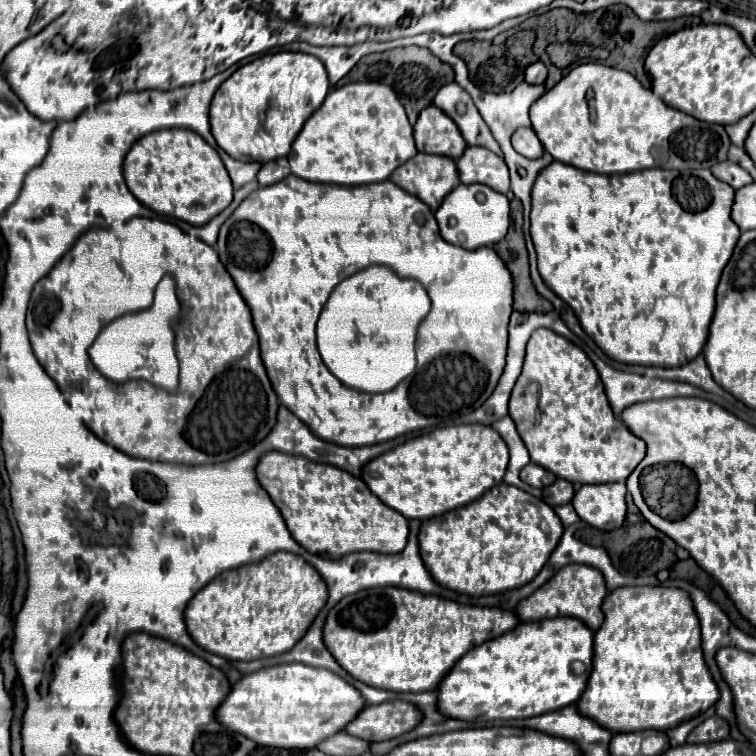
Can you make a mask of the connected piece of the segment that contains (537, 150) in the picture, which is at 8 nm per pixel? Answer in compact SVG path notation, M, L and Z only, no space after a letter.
M518 129L512 135L512 145L520 155L524 155L528 159L536 159L536 157L544 155L544 147L540 145L540 139L536 137L536 133L532 129Z

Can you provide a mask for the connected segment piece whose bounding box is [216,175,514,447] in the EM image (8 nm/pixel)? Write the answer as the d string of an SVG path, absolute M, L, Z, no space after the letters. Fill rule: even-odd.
M288 175L274 185L260 187L242 201L232 217L220 227L216 249L252 311L254 327L260 337L262 361L280 403L324 441L360 447L442 425L444 421L460 417L464 409L466 413L478 409L496 389L500 373L504 373L508 321L514 303L514 283L506 263L492 247L468 251L446 243L438 235L438 223L428 205L394 185L390 179L372 183L370 187L340 187L310 183L296 175ZM370 265L388 265L396 269L398 275L420 281L430 295L432 309L418 327L416 373L406 377L396 389L372 395L366 403L366 395L348 389L326 369L316 349L314 327L332 289L348 275Z

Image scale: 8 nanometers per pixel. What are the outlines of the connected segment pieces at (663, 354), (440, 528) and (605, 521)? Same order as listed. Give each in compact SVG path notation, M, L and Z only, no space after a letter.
M554 161L552 165L544 167L536 179L536 185L532 189L532 213L530 213L530 221L532 221L532 227L530 227L530 235L532 235L532 241L534 241L534 249L536 249L536 255L538 255L538 271L544 279L544 283L562 299L566 301L574 313L578 315L580 319L580 325L584 327L584 331L596 341L596 345L612 359L616 361L622 361L622 363L628 363L628 365L652 365L652 367L680 367L680 365L686 365L688 361L696 359L706 341L708 341L708 329L710 329L710 323L712 323L712 317L714 317L714 309L716 309L716 287L718 287L718 281L720 281L720 273L724 269L724 265L730 261L732 257L732 249L740 237L740 229L738 225L732 221L730 213L732 213L732 205L734 205L734 189L730 185L724 185L722 181L718 181L716 177L712 177L710 169L696 169L696 171L662 171L662 169L644 169L644 171L634 171L634 173L626 173L626 175L596 175L596 173L588 173L588 171L582 171L582 169L576 169L572 165L566 165L566 163L558 163Z
M500 483L466 507L422 521L418 541L428 571L442 587L466 595L492 595L530 583L556 549L562 533L564 525L548 503Z
M600 483L582 485L572 505L580 519L592 527L612 531L622 527L626 517L626 485L624 483Z

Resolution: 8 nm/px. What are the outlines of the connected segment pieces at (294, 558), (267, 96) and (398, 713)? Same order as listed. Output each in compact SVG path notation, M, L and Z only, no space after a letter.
M278 551L260 563L224 571L200 589L184 611L192 639L228 661L254 661L290 651L326 605L328 587L300 555Z
M268 53L234 71L216 91L210 105L210 125L216 143L234 159L262 163L290 153L292 141L306 119L322 105L328 93L324 63L308 53Z
M386 701L366 707L348 727L346 733L368 741L394 739L418 727L422 713L408 701Z

